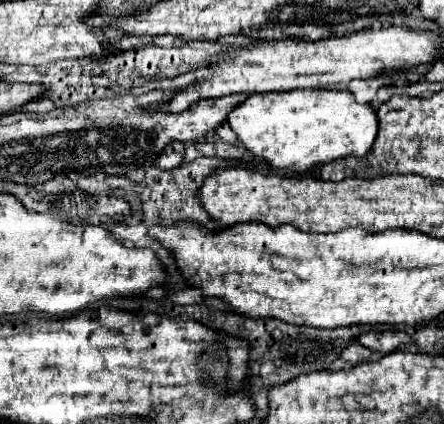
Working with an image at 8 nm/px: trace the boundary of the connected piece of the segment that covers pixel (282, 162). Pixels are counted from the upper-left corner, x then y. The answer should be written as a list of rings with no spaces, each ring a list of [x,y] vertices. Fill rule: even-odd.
[[[292,90],[282,94],[250,94],[248,100],[238,104],[226,120],[246,150],[282,172],[306,172],[310,166],[322,166],[346,156],[362,158],[372,148],[378,132],[378,118],[374,108],[370,104],[358,104],[352,92],[346,90]]]

